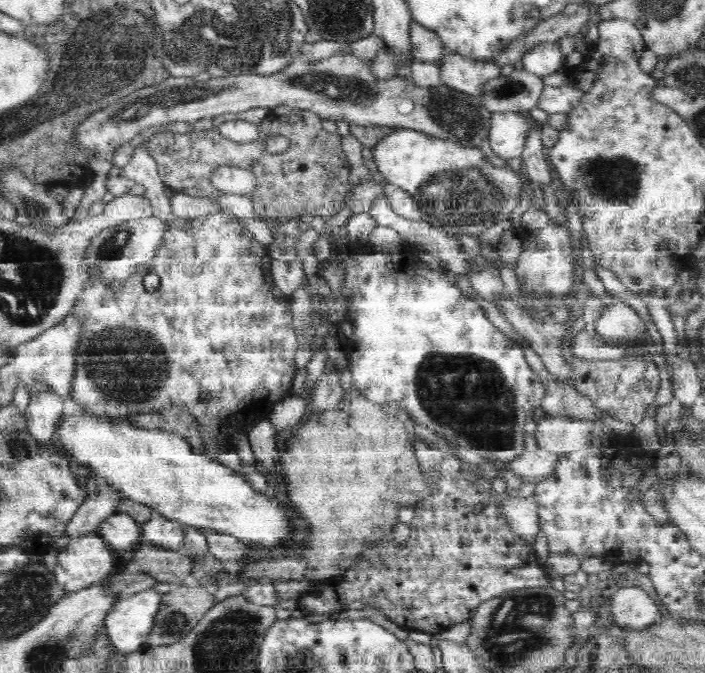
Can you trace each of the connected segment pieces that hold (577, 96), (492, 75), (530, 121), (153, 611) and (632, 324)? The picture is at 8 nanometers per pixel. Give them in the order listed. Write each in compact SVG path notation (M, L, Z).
M565 84L563 87L547 86L537 108L541 108L549 115L556 112L569 113L582 104L584 97L587 97L587 90L579 86L570 86L569 84Z
M460 55L446 56L440 64L441 82L472 96L483 95L483 86L502 76L502 66L492 60L477 61Z
M528 111L493 112L488 136L490 147L502 159L520 157L528 137L534 131L540 131L542 126Z
M154 589L137 592L130 595L130 598L120 599L105 618L107 634L112 643L116 645L118 651L125 654L138 650L142 644L148 640L148 635L152 632L155 618L160 610L164 594L156 592Z
M615 301L605 307L597 324L597 331L604 339L630 343L646 335L646 322L642 316L624 302Z

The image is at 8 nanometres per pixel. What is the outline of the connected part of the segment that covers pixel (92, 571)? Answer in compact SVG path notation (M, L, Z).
M98 532L86 533L71 538L64 550L59 552L57 556L58 566L54 570L57 583L62 587L64 594L75 593L94 584L99 578L109 576L113 566L118 563L112 556L112 551L113 549L106 542L106 539Z

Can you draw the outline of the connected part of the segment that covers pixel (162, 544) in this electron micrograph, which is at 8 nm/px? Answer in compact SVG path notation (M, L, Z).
M158 515L143 523L142 543L161 549L180 550L189 528L188 524Z

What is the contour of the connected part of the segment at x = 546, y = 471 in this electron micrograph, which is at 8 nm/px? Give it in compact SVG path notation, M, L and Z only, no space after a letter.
M539 446L532 452L524 451L523 456L509 463L507 468L521 475L525 482L542 482L556 470L561 456L559 452Z

